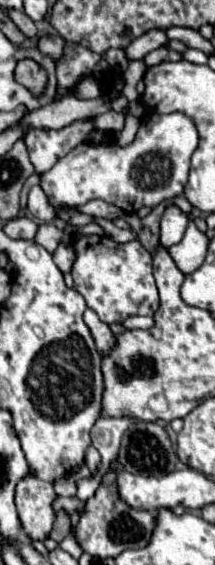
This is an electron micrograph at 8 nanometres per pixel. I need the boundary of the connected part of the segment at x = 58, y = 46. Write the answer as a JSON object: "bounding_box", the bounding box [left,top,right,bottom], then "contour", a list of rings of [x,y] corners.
{"bounding_box":[37,36,65,64],"contour":[[[43,36],[37,42],[37,50],[47,54],[49,58],[53,58],[53,62],[57,64],[63,58],[63,50],[65,50],[65,40],[61,36]]]}

